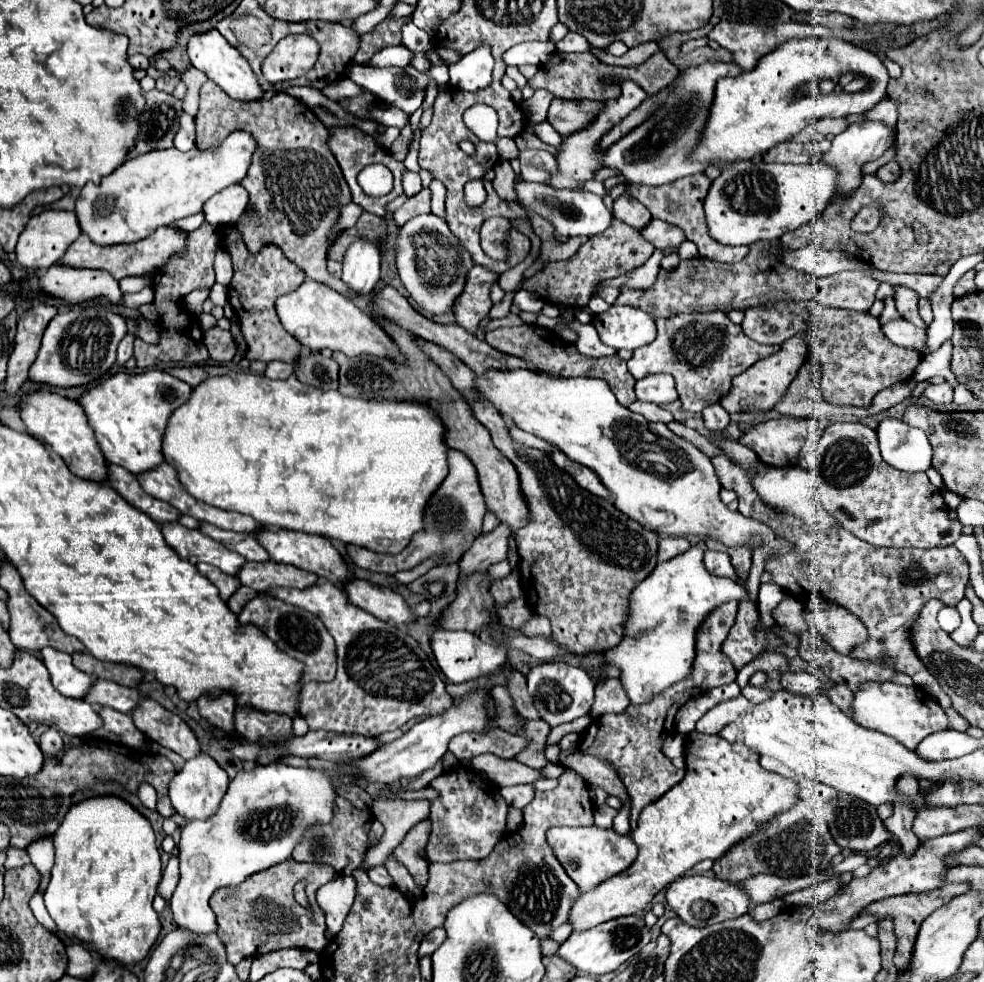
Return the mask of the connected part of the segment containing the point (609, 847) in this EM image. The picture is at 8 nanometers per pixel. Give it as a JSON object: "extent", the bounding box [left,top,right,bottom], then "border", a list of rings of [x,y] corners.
{"extent":[547,827,637,891],"border":[[[553,827],[547,831],[547,843],[553,855],[563,865],[565,873],[577,883],[579,891],[589,891],[601,881],[625,871],[637,857],[637,845],[629,835],[619,835],[613,829],[591,827]]]}

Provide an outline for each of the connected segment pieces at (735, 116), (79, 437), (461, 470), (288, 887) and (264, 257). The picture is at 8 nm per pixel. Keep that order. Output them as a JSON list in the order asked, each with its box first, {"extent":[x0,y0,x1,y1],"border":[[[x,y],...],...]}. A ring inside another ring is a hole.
[{"extent":[693,35,887,169],"border":[[[833,35],[789,39],[759,59],[753,71],[727,79],[723,89],[723,93],[715,93],[709,123],[703,131],[701,143],[697,143],[693,151],[693,159],[705,161],[717,169],[731,161],[763,155],[817,119],[847,117],[851,113],[871,111],[885,97],[887,69],[875,53]],[[845,73],[865,79],[867,85],[855,95],[823,95],[819,87],[815,87],[821,81],[839,81]]]},{"extent":[21,391,107,483],"border":[[[35,391],[21,401],[21,419],[27,427],[27,433],[43,441],[43,445],[63,457],[69,471],[81,479],[105,483],[107,481],[107,459],[99,449],[95,433],[85,417],[85,411],[77,401],[65,399],[49,391]]]},{"extent":[347,449,487,575],"border":[[[449,449],[449,475],[441,483],[437,493],[431,497],[431,501],[427,505],[427,513],[425,513],[425,529],[413,537],[411,545],[405,551],[401,551],[399,555],[381,555],[381,553],[371,553],[363,547],[347,545],[349,557],[353,559],[353,563],[357,567],[387,573],[387,575],[395,575],[397,571],[413,569],[417,563],[425,561],[431,555],[445,553],[445,563],[453,563],[471,547],[473,539],[481,533],[481,523],[483,523],[485,511],[487,511],[487,505],[485,505],[473,463],[461,451]]]},{"extent":[211,859,337,965],"border":[[[287,859],[279,865],[269,867],[269,871],[251,875],[245,883],[223,887],[213,893],[211,909],[219,925],[217,935],[229,949],[231,963],[237,965],[245,957],[257,957],[287,947],[315,949],[315,951],[323,951],[327,947],[325,915],[319,909],[317,901],[313,905],[313,911],[307,911],[293,897],[293,887],[301,877],[305,877],[309,885],[315,885],[317,893],[319,887],[337,879],[337,873],[325,865],[297,863],[295,859]]]},{"extent":[219,225,304,363],"border":[[[225,225],[219,227],[221,231],[221,245],[227,247],[233,259],[235,275],[229,283],[229,303],[237,315],[241,325],[241,333],[247,343],[247,359],[249,361],[285,361],[295,363],[301,355],[301,343],[289,335],[275,311],[275,299],[297,289],[304,281],[303,271],[290,261],[279,247],[263,247],[255,257],[245,251],[245,243],[241,243],[241,235],[237,235],[237,227]]]}]

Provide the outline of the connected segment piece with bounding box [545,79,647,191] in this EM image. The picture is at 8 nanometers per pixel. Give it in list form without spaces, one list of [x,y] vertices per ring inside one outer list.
[[[621,79],[619,81],[619,87],[621,87],[621,95],[617,99],[609,99],[609,101],[603,101],[603,107],[601,107],[601,113],[583,129],[563,137],[561,145],[557,145],[557,173],[553,173],[545,183],[551,185],[553,189],[571,189],[571,191],[583,191],[583,185],[595,177],[595,173],[599,169],[603,169],[603,155],[605,151],[601,151],[599,143],[601,139],[617,125],[621,123],[633,109],[637,109],[645,99],[647,99],[647,93],[637,85],[633,83],[631,79]]]

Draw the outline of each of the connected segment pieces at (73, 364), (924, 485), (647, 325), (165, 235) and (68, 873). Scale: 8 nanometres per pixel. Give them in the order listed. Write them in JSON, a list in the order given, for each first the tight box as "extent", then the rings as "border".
[{"extent":[29,309,127,387],"border":[[[69,309],[57,313],[45,329],[39,355],[29,369],[29,381],[55,387],[85,387],[103,377],[115,363],[119,341],[127,335],[127,323],[109,309]]]},{"extent":[799,423,963,547],"border":[[[833,423],[825,429],[823,437],[819,439],[819,445],[799,457],[799,465],[803,461],[803,469],[811,473],[817,497],[821,507],[847,531],[857,535],[859,539],[877,545],[877,547],[947,547],[953,545],[963,525],[959,519],[949,517],[949,507],[945,505],[941,491],[929,481],[925,473],[901,473],[893,467],[889,467],[881,453],[877,443],[877,433],[861,423]]]},{"extent":[593,307,657,349],"border":[[[609,307],[605,313],[593,317],[593,325],[601,341],[613,349],[643,347],[657,335],[655,319],[635,307]]]},{"extent":[61,227,185,281],"border":[[[161,227],[153,235],[141,239],[141,241],[135,241],[129,245],[113,245],[113,247],[95,245],[87,235],[81,235],[69,247],[69,251],[63,255],[61,265],[75,267],[75,269],[103,269],[119,281],[119,279],[129,277],[129,275],[145,275],[145,273],[161,269],[167,263],[169,255],[173,255],[173,251],[181,249],[181,243],[185,243],[185,233],[181,233],[173,227]]]},{"extent":[45,797,161,965],"border":[[[95,797],[95,799],[81,801],[79,805],[73,805],[69,809],[69,815],[65,815],[61,827],[53,835],[53,843],[55,843],[55,867],[53,867],[53,873],[51,873],[49,887],[45,889],[45,905],[47,905],[47,911],[49,911],[51,919],[57,925],[59,937],[61,939],[69,939],[71,943],[77,943],[77,945],[85,943],[101,959],[117,961],[119,965],[137,965],[137,963],[141,963],[147,957],[149,949],[155,945],[155,941],[159,937],[159,931],[161,931],[159,913],[153,909],[153,897],[155,897],[157,885],[161,881],[161,859],[159,859],[157,843],[155,843],[155,833],[153,833],[149,821],[139,811],[135,811],[129,803],[125,803],[119,797]]]}]

